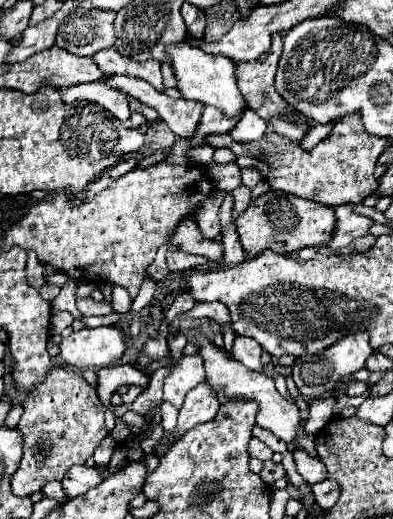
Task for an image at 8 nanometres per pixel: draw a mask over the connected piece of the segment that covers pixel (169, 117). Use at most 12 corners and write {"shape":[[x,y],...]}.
{"shape":[[111,75],[107,83],[153,107],[177,137],[195,137],[205,105],[171,99],[147,81]]}

